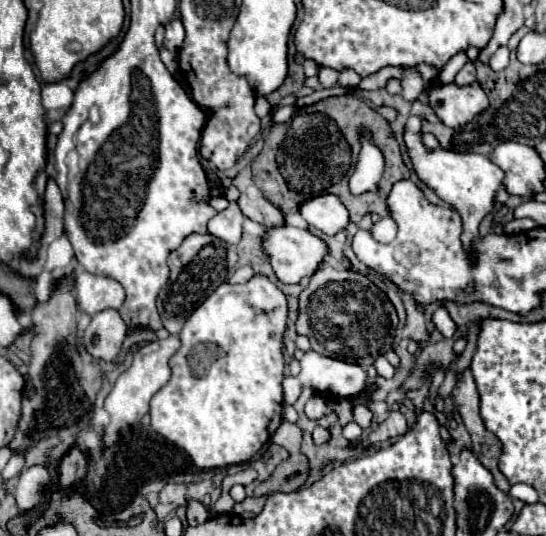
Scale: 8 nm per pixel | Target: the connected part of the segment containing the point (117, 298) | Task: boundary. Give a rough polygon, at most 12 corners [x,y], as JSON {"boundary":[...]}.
{"boundary":[[77,274],[75,294],[89,316],[119,310],[125,290],[113,278]]}

